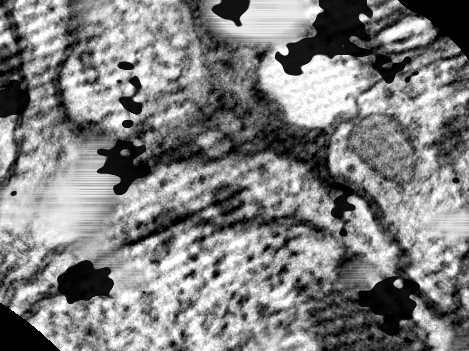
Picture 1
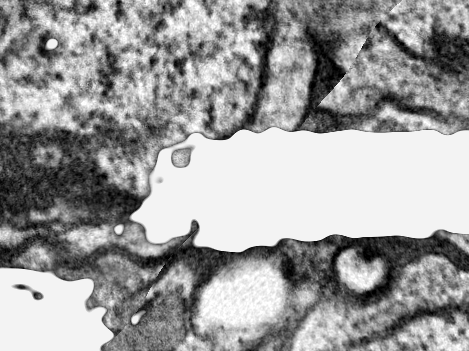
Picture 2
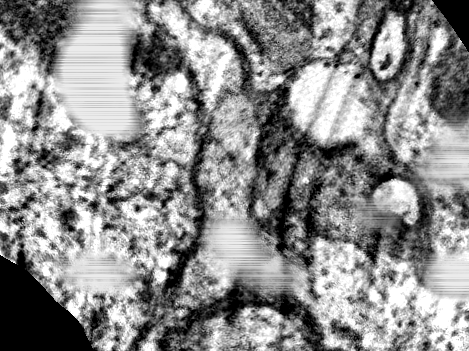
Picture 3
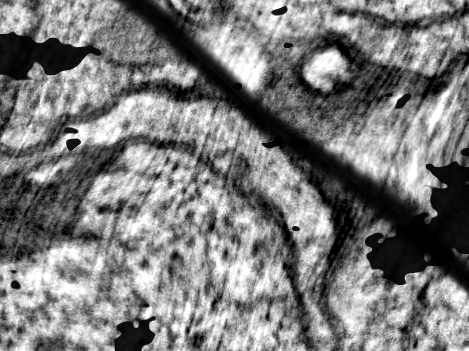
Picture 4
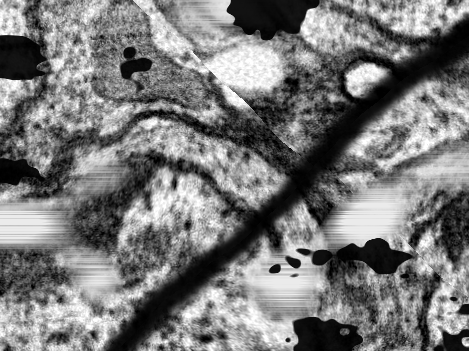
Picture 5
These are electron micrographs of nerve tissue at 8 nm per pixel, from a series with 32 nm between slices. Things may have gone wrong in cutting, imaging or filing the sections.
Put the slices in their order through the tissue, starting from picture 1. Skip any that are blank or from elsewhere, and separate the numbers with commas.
1, 4, 3, 2, 5

